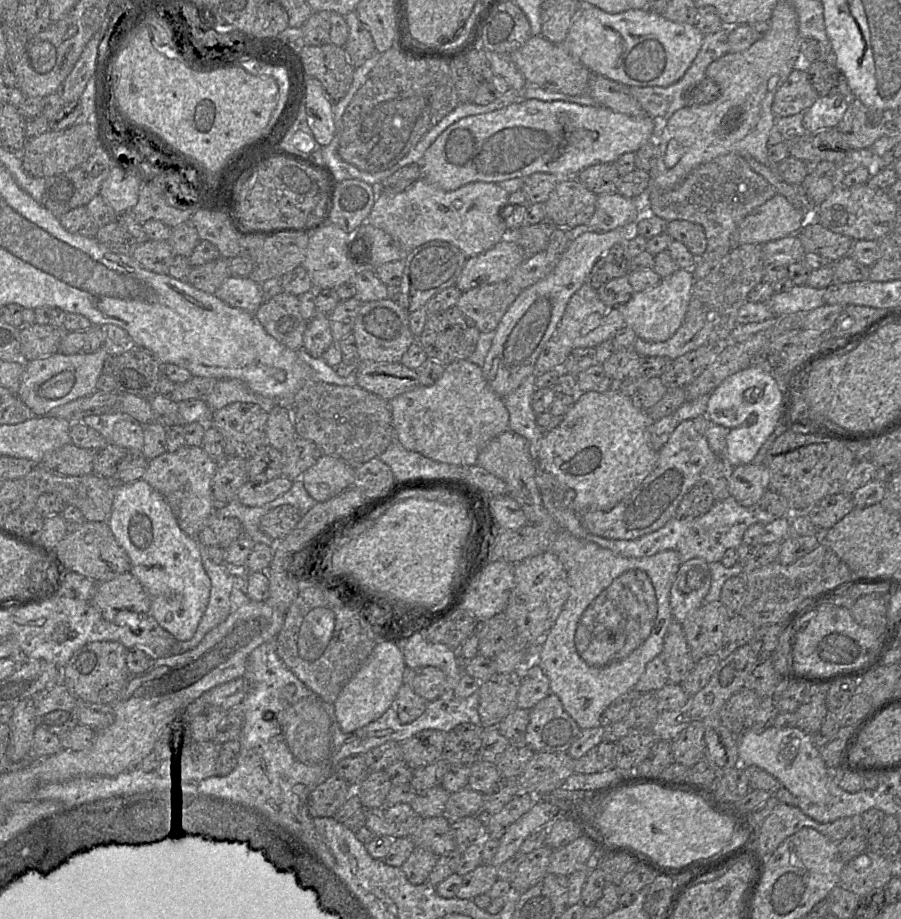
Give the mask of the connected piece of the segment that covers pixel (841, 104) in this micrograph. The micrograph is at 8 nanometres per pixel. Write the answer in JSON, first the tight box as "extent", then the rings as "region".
{"extent":[803,95,854,134],"region":[[[854,95],[819,96],[811,107],[803,113],[803,125],[808,134],[822,129],[835,128],[843,118]]]}

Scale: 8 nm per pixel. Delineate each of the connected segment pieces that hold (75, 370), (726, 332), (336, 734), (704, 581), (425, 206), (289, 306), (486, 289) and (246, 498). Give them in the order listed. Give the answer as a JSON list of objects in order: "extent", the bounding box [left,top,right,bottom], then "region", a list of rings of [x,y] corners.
[{"extent":[17,343,113,416],"region":[[[108,343],[93,353],[63,354],[57,351],[52,355],[24,362],[24,372],[17,396],[32,410],[35,416],[44,416],[58,406],[88,396],[97,391],[97,380],[102,374],[103,363],[112,350],[113,348]]]},{"extent":[632,245,766,361],"region":[[[735,245],[705,277],[695,280],[687,311],[677,331],[662,342],[649,342],[637,337],[632,344],[634,351],[641,357],[660,356],[671,361],[703,345],[730,341],[738,310],[747,302],[748,293],[762,281],[766,266],[762,246]]]},{"extent":[33,641,480,870],"region":[[[275,641],[263,643],[252,651],[243,678],[248,682],[248,693],[241,705],[237,706],[243,711],[240,753],[235,768],[229,774],[192,781],[163,779],[154,772],[131,768],[112,776],[81,775],[47,783],[35,791],[33,798],[51,799],[65,806],[73,806],[98,798],[149,790],[194,791],[222,796],[263,812],[311,847],[335,870],[334,854],[308,812],[308,799],[310,793],[334,773],[336,765],[347,757],[366,755],[387,742],[403,744],[425,730],[449,733],[461,724],[480,725],[477,693],[463,699],[457,698],[454,693],[446,693],[428,702],[426,711],[409,724],[401,723],[396,707],[391,706],[376,721],[355,732],[345,733],[338,724],[334,704],[319,698],[285,666],[277,655]]]},{"extent":[669,559,710,623],"region":[[[703,559],[683,560],[670,589],[669,603],[674,621],[682,623],[704,603],[710,588],[708,563]]]},{"extent":[366,178,509,258],"region":[[[420,178],[400,193],[379,193],[366,222],[391,235],[404,253],[428,241],[440,240],[456,246],[468,258],[485,252],[508,237],[508,230],[501,216],[508,196],[509,193],[494,182],[471,182],[456,190],[445,191]]]},{"extent":[254,291,308,351],"region":[[[283,291],[265,300],[254,316],[285,347],[296,351],[303,348],[308,321],[301,314],[298,296]]]},{"extent":[456,281,518,332],"region":[[[507,281],[462,292],[456,307],[471,318],[480,332],[495,331],[518,293]]]},{"extent":[236,476,292,507],"region":[[[283,476],[261,483],[247,481],[237,492],[236,500],[247,507],[262,507],[288,492],[292,484]]]}]

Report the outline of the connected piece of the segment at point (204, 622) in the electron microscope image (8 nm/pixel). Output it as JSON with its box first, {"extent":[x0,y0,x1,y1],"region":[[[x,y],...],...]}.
{"extent":[171,544,234,655],"region":[[[200,544],[203,566],[211,580],[211,591],[206,610],[199,622],[194,636],[185,642],[177,641],[171,648],[171,655],[180,655],[195,648],[204,636],[226,620],[230,613],[230,595],[234,573],[228,565],[215,564],[207,556],[207,547]]]}

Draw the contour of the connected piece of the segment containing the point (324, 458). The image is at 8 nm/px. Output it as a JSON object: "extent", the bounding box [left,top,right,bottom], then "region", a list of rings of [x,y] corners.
{"extent":[300,454,354,502],"region":[[[323,454],[300,479],[308,494],[323,502],[354,485],[354,469],[339,458]]]}

